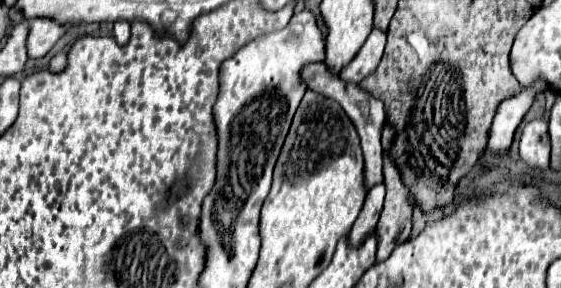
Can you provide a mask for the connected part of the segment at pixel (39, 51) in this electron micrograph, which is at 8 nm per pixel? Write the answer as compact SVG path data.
M31 19L27 35L27 55L31 59L45 57L57 43L57 39L65 33L65 29L67 27L61 27L51 19Z

